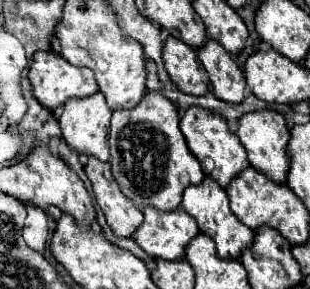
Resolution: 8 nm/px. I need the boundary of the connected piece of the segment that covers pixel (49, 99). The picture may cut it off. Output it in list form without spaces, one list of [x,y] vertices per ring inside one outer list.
[[[36,52],[32,66],[28,70],[28,78],[32,84],[32,94],[34,98],[48,110],[56,110],[58,106],[64,106],[66,100],[70,98],[86,98],[90,94],[98,92],[98,86],[94,82],[94,72],[86,70],[86,68],[78,68],[72,66],[70,62],[66,62],[62,56],[54,54],[54,52]]]

